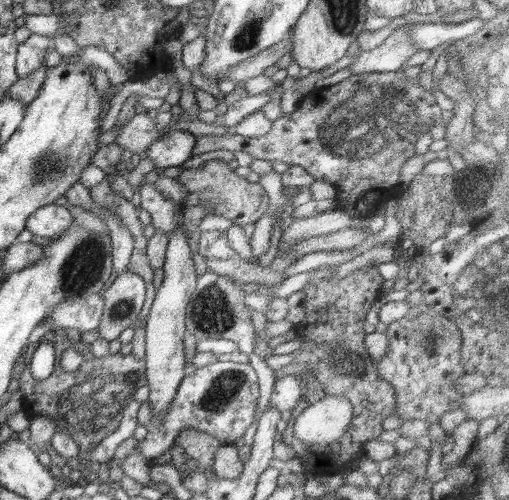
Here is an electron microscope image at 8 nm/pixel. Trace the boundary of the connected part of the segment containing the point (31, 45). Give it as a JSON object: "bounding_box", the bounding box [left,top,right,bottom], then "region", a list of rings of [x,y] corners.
{"bounding_box":[16,32,53,79],"region":[[[32,32],[17,51],[16,72],[20,79],[38,71],[45,63],[45,56],[53,47],[52,39]]]}

